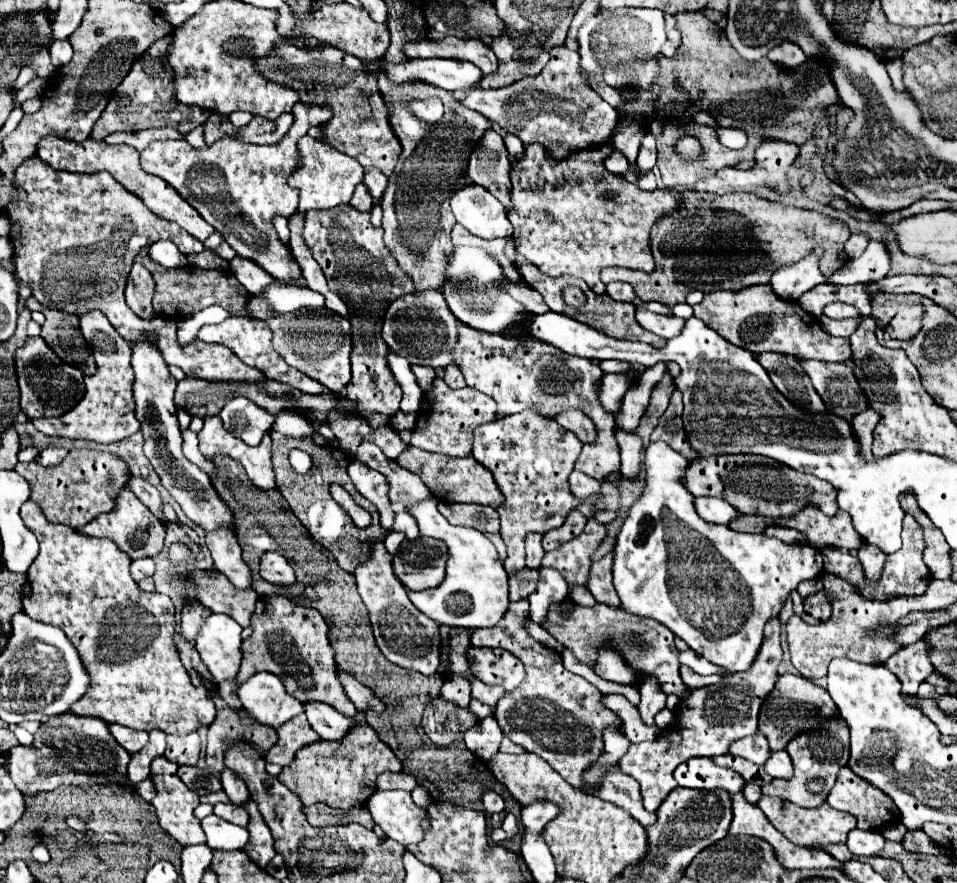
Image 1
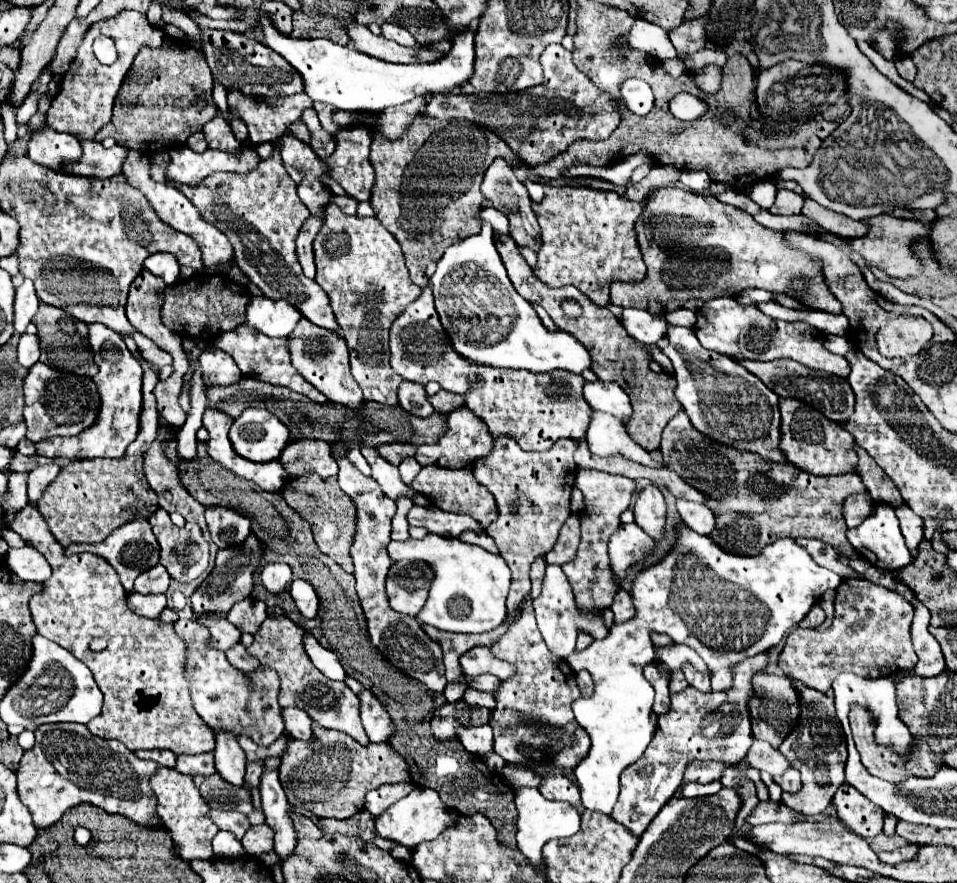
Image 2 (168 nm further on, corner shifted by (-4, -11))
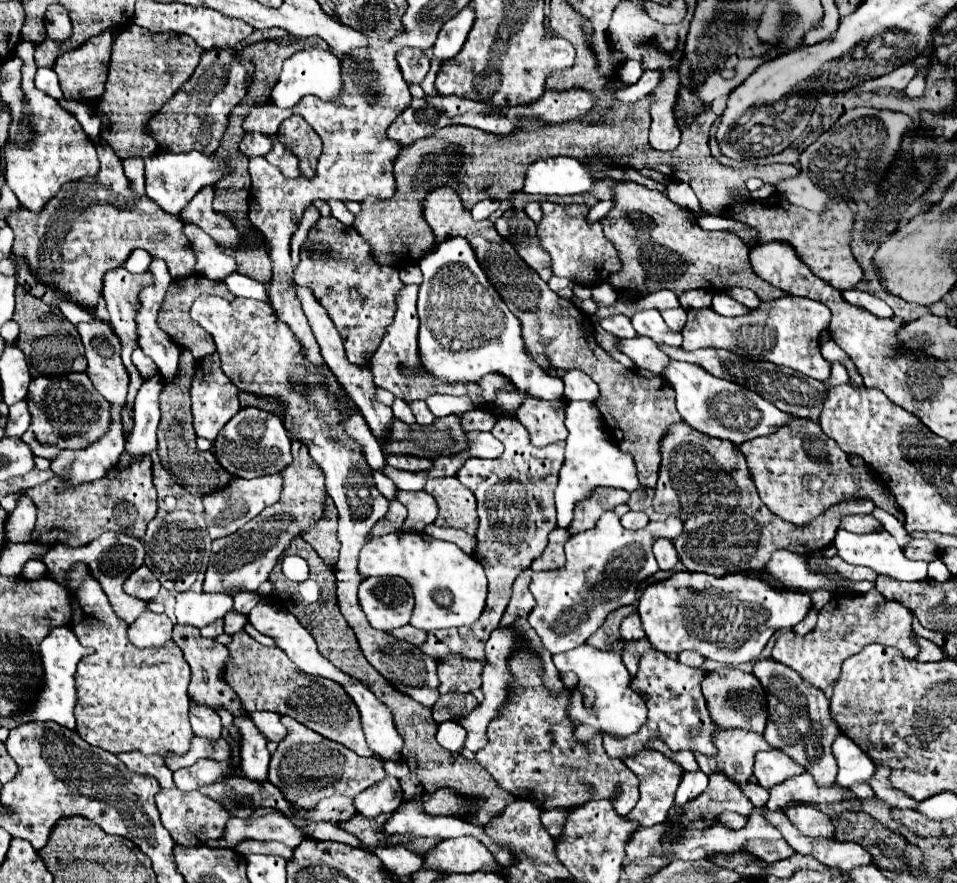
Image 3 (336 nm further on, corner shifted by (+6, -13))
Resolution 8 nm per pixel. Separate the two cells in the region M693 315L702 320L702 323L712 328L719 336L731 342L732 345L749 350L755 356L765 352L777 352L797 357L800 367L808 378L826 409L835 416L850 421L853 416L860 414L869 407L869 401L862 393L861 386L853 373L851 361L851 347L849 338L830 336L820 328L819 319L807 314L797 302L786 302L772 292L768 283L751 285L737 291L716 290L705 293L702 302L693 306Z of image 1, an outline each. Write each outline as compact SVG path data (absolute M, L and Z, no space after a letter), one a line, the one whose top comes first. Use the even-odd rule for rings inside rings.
M768 283L751 285L737 291L716 290L705 293L702 302L693 306L693 315L702 323L712 328L719 336L731 342L732 345L749 350L755 356L765 352L777 352L797 357L797 359L813 359L824 362L850 363L851 347L849 338L830 336L820 328L819 319L807 314L797 302L786 302L772 292Z
M798 359L798 362L824 401L827 411L850 421L869 407L869 401L862 393L850 363L813 359Z

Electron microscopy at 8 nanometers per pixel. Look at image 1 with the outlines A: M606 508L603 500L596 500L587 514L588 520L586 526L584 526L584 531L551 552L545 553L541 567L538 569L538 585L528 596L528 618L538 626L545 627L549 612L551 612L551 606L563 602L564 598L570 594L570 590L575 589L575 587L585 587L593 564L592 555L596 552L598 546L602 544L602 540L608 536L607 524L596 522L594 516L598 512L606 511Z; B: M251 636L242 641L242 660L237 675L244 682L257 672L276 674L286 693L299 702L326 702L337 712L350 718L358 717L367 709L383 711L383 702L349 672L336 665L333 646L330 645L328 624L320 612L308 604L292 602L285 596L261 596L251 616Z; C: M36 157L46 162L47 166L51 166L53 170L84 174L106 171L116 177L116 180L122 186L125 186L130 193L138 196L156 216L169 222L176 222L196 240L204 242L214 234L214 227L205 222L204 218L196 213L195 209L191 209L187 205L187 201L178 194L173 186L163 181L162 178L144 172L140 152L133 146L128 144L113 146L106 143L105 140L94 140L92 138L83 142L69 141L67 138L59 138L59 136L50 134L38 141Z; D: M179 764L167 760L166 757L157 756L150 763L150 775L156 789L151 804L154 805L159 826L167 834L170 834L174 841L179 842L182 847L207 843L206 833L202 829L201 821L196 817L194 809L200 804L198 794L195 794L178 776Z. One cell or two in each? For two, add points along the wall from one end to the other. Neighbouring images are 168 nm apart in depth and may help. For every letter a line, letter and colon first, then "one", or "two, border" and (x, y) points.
A: two, border (541, 566), (553, 567), (563, 577), (570, 589)
B: two, border (336, 666), (337, 679), (341, 683), (343, 691), (361, 712)
C: one
D: one

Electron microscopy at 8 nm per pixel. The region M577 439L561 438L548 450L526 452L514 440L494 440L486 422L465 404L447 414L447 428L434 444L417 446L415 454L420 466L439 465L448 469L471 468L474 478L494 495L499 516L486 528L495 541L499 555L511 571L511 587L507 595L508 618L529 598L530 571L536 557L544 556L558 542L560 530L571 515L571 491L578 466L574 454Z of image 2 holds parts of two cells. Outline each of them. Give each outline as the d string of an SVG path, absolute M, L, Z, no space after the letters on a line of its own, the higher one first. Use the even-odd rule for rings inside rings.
M462 404L447 414L447 428L443 430L443 435L438 438L438 441L435 441L434 444L417 446L415 458L420 466L439 465L448 469L471 468L474 461L489 454L493 441L486 422L478 417L474 410Z
M501 437L493 441L489 454L474 461L474 478L494 495L499 516L486 528L495 541L499 555L511 571L511 587L507 595L508 618L529 598L530 571L536 557L544 556L558 542L560 530L571 515L571 491L578 466L574 454L577 439L561 438L548 450L526 452L514 440Z

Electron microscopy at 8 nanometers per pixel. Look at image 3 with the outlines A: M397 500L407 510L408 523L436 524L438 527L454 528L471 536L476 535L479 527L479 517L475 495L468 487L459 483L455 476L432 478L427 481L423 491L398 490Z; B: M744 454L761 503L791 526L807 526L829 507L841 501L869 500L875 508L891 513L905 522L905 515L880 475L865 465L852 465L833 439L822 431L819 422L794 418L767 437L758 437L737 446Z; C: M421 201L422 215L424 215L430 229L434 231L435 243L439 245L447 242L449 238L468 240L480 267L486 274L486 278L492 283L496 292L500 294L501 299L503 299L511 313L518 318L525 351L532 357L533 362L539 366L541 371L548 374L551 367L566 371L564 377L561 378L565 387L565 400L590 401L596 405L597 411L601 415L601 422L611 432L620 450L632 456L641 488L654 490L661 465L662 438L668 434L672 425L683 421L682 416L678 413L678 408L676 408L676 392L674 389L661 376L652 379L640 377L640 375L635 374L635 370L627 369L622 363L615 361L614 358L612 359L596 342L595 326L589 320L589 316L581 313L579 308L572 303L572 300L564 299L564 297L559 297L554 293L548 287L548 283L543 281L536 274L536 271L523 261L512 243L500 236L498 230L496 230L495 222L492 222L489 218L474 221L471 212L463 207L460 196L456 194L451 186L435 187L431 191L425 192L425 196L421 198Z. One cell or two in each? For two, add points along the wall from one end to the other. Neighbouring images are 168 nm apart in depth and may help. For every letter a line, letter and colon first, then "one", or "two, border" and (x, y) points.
A: two, border (424, 491), (435, 500), (438, 507), (434, 523)
B: one
C: two, border (566, 371), (572, 367), (580, 368), (594, 381), (598, 388), (598, 394), (594, 401)

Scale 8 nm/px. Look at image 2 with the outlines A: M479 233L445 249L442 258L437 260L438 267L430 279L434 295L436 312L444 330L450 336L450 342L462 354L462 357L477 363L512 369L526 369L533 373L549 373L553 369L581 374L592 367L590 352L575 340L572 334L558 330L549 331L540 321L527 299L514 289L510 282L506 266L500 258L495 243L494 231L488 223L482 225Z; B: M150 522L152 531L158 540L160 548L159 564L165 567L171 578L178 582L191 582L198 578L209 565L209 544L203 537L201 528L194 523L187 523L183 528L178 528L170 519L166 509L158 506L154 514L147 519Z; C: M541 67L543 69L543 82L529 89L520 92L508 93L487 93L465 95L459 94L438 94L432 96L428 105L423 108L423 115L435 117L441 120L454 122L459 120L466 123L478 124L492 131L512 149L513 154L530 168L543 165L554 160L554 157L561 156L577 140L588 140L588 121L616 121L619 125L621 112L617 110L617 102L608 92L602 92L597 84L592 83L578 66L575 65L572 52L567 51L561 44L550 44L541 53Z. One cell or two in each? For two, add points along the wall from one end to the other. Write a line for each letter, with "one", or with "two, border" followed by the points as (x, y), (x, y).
A: one
B: one
C: one

